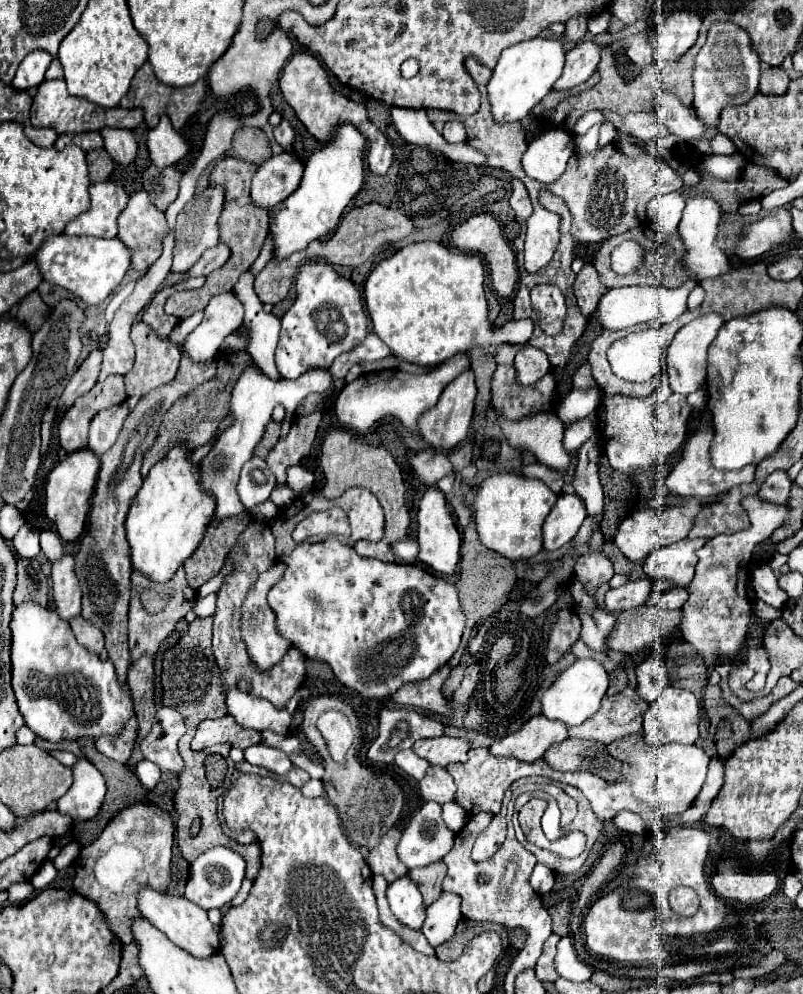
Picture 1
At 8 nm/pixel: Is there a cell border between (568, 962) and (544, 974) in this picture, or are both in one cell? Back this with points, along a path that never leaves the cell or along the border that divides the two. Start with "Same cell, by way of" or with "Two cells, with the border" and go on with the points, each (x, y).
Two cells, with the border (560, 976), (557, 973), (557, 970), (555, 969), (554, 960), (557, 952), (557, 943), (561, 940), (561, 937)

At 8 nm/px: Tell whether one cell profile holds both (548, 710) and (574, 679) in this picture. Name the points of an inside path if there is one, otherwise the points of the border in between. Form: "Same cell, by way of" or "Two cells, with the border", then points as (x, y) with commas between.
Same cell, by way of (567, 699)

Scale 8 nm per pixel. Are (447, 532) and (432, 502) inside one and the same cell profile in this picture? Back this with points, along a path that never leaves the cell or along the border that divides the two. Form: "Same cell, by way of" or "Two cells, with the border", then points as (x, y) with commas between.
Same cell, by way of (432, 521)

